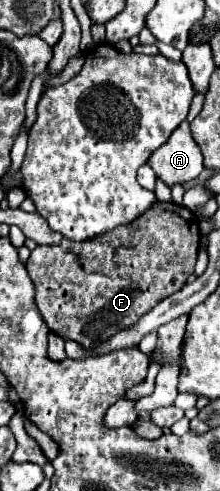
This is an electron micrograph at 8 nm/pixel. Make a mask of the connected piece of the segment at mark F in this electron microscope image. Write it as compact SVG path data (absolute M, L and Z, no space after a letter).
M156 201L146 213L126 225L86 239L82 243L64 239L60 245L38 245L28 263L28 275L36 287L36 305L48 323L50 331L64 339L78 341L86 349L104 343L112 333L134 325L144 313L148 313L158 301L182 289L190 275L194 275L196 255L200 247L198 219L192 211L176 203Z

